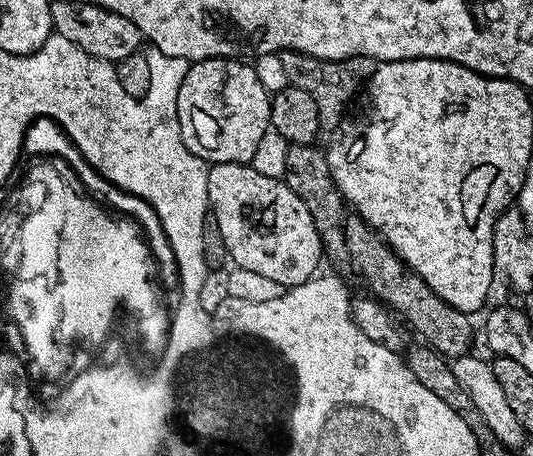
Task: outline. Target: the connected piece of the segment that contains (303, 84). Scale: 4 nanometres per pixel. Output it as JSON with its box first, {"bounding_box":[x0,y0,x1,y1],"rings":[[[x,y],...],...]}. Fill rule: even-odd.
{"bounding_box":[281,51,376,131],"rings":[[[289,51],[281,54],[284,65],[284,75],[288,75],[290,84],[295,85],[300,91],[308,91],[312,100],[316,103],[316,111],[320,115],[322,129],[333,131],[337,129],[342,118],[347,116],[351,108],[350,100],[354,92],[361,90],[374,74],[376,63],[370,57],[349,57],[343,61],[325,61],[309,57],[303,53],[291,53]]]}

